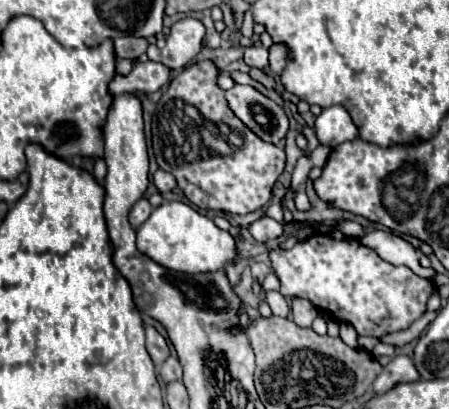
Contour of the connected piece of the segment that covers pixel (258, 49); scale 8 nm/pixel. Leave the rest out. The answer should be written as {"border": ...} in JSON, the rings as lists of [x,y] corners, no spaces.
{"border":[[[250,46],[244,52],[244,62],[248,66],[256,66],[256,68],[264,68],[268,64],[268,50],[264,46]]]}

